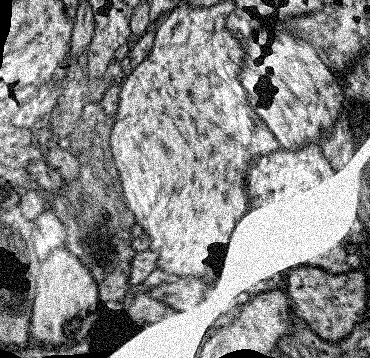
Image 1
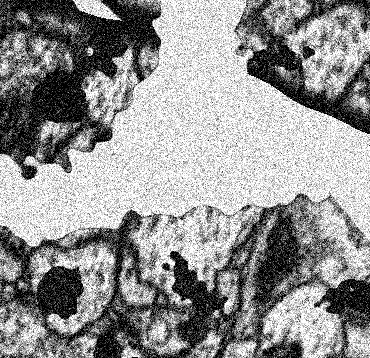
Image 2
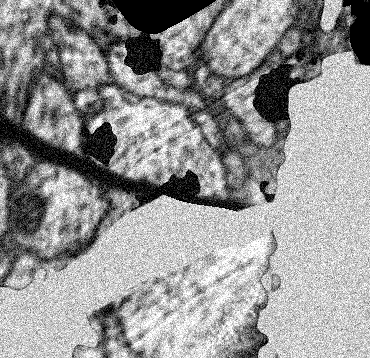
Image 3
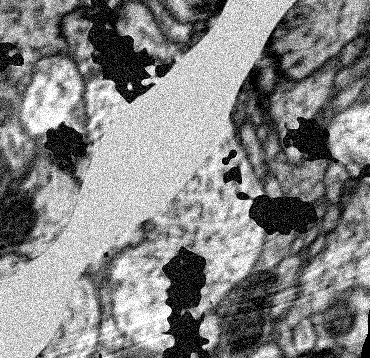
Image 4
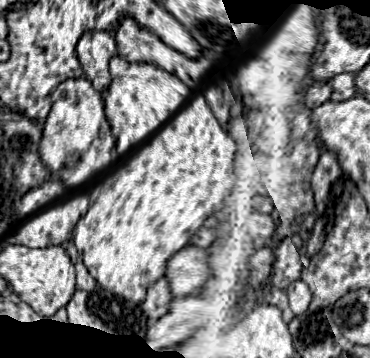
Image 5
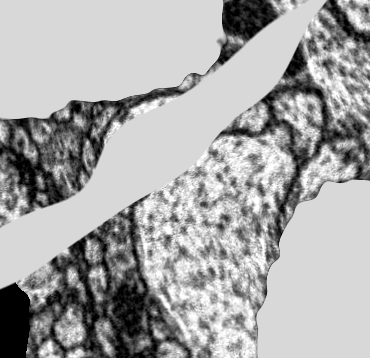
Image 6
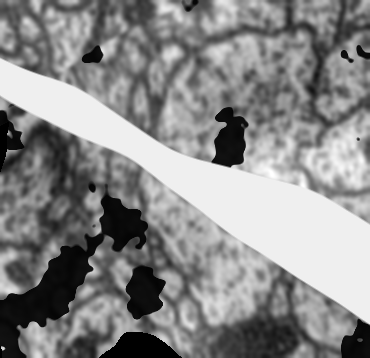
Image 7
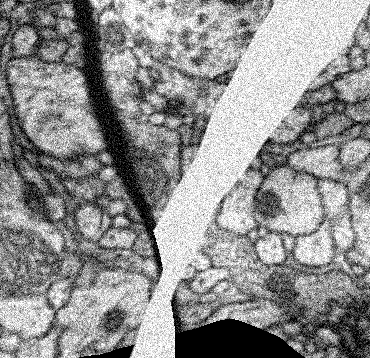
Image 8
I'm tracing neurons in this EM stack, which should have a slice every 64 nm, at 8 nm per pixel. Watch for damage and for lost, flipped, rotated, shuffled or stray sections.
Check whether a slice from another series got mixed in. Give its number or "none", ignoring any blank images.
8

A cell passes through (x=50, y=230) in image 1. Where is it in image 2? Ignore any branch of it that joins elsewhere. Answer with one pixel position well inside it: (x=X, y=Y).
(x=330, y=272)

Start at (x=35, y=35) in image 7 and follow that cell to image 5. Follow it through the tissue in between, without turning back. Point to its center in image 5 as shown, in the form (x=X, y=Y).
(x=317, y=94)

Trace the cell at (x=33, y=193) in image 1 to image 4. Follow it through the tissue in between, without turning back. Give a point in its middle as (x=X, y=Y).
(x=304, y=336)

